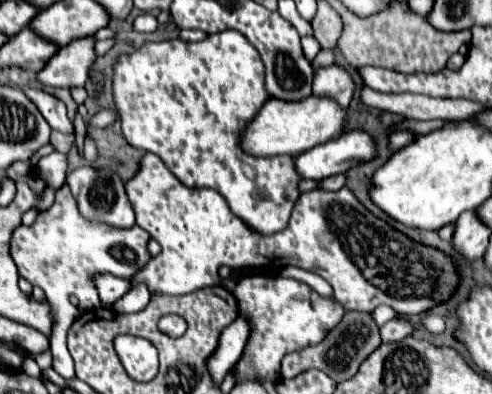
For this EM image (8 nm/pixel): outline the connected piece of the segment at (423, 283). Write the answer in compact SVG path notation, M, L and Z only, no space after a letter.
M146 154L142 158L140 172L130 182L126 182L126 196L136 212L136 224L150 232L150 236L162 244L160 256L152 258L148 266L132 278L132 288L138 284L146 284L152 296L190 294L200 288L216 286L220 282L218 276L220 266L272 268L272 270L280 270L284 266L298 266L322 276L334 288L334 296L344 306L344 310L372 312L376 306L386 304L394 308L398 314L418 316L424 310L448 300L448 296L454 292L458 284L458 272L448 256L444 256L440 250L408 240L404 234L392 230L384 220L374 218L354 198L354 194L348 188L342 188L338 192L312 190L300 194L300 198L294 204L288 228L272 236L258 236L256 232L252 232L238 216L230 212L226 200L216 190L208 188L190 190L188 186L180 184L180 180L174 180L174 174L156 154Z

